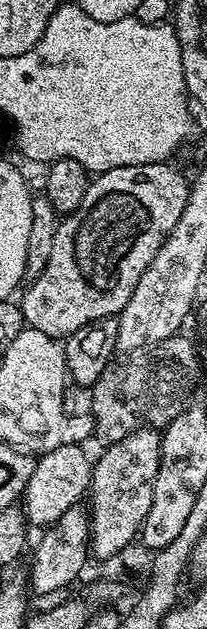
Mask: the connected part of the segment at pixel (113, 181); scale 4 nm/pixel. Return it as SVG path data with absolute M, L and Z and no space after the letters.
M163 162L120 166L116 170L97 173L87 183L80 206L69 213L54 231L48 266L44 266L41 274L25 285L26 293L20 299L20 307L22 319L29 327L55 338L67 338L82 327L117 317L124 306L128 306L128 298L132 298L136 282L140 282L152 258L160 254L160 246L164 246L172 226L180 222L180 214L184 214L184 206L188 202L190 184L172 165Z

